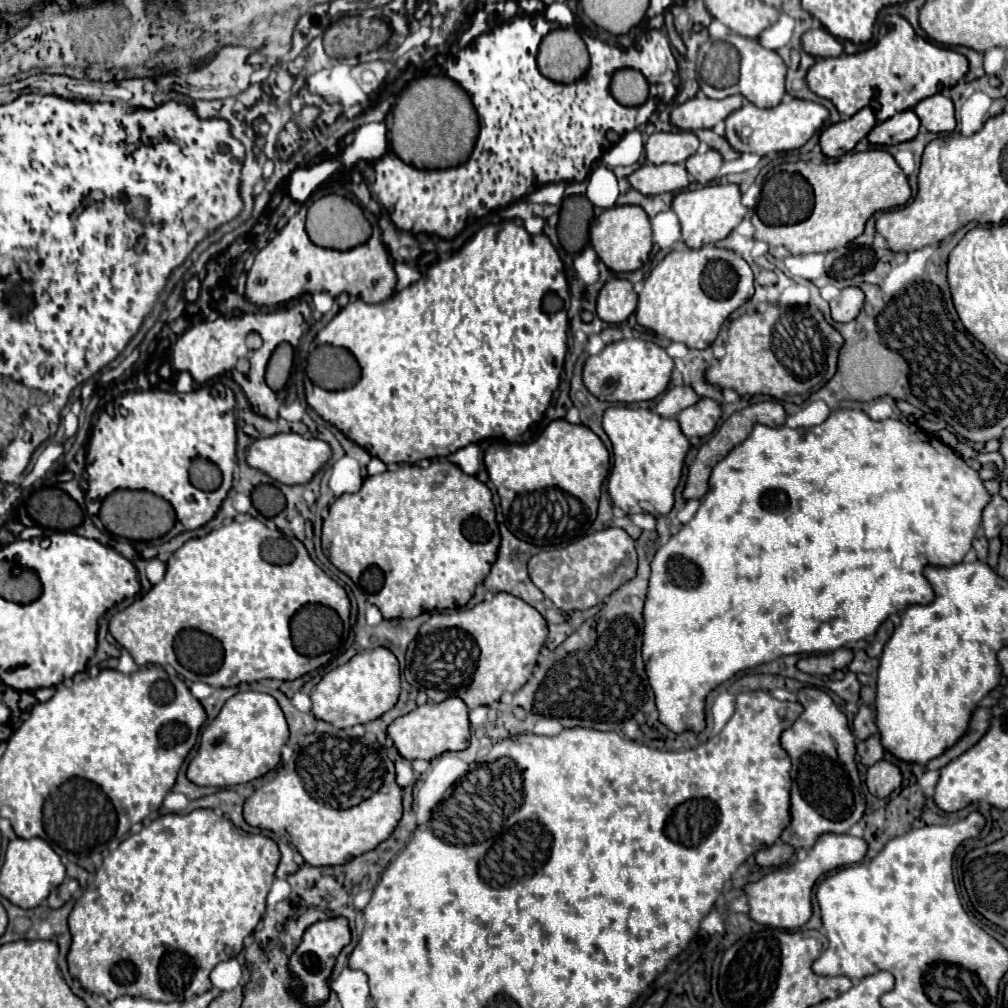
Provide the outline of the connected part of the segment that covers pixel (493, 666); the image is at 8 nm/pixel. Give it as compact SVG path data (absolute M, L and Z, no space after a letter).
M498 592L492 600L484 600L470 610L460 610L454 614L434 612L430 620L420 626L416 638L408 644L404 676L412 686L426 692L432 702L444 702L446 698L458 696L470 710L476 706L488 706L496 702L500 694L514 692L528 682L546 636L546 622L536 608L508 592Z

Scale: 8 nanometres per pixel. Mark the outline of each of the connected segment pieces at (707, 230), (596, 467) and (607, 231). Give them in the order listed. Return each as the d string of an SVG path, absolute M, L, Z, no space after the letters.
M720 170L716 174L716 178L712 181L722 180L723 183L715 183L712 186L706 186L708 184L701 184L700 190L684 190L684 192L678 192L674 196L674 202L672 202L672 210L676 212L678 220L680 220L680 226L682 226L682 240L688 248L692 250L698 250L702 248L704 244L710 244L710 242L718 242L722 238L726 238L738 224L740 220L744 218L746 214L746 208L742 206L740 202L740 190L738 186L732 183L724 183L728 174L720 178Z
M554 420L530 444L490 446L484 454L484 464L500 496L502 514L516 538L534 546L568 546L584 538L596 518L600 488L610 470L610 456L590 428Z
M614 206L602 210L602 214L592 222L590 242L598 258L614 272L634 272L642 268L652 250L652 230L650 218L640 206Z

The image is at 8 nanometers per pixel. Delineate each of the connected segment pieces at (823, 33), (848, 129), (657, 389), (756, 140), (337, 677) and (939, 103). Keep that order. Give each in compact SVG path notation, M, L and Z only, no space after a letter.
M824 28L804 32L802 48L814 58L836 58L842 54L842 44Z
M862 108L848 120L840 120L826 128L820 134L820 148L826 156L838 158L850 152L872 128L876 126L874 112L870 108Z
M618 340L608 344L598 356L590 356L584 364L584 386L590 394L604 402L644 402L660 396L670 382L670 372L674 368L672 358L664 348L644 342L644 340Z
M792 98L788 102L780 102L776 108L766 108L766 110L756 108L746 100L742 108L738 108L726 118L726 140L740 154L748 152L766 156L770 152L788 152L804 146L812 138L812 134L820 130L826 118L828 110L822 104L808 100Z
M376 648L372 652L356 654L344 666L328 672L312 690L312 714L316 720L334 724L336 728L348 728L366 724L388 712L400 694L400 666L396 656L388 648Z
M934 94L930 98L924 98L912 110L916 112L916 116L920 118L922 126L928 132L934 132L934 134L952 132L954 126L956 126L954 104L944 94Z

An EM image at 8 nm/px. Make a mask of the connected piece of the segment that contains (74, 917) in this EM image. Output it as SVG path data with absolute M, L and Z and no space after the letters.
M214 810L156 818L104 858L94 874L94 900L92 890L76 900L68 918L72 934L68 952L70 972L84 990L106 996L108 1002L120 996L184 1002L208 992L212 988L212 968L220 960L238 956L244 948L244 938L260 922L278 860L280 852L274 840L262 834L248 834L226 818L216 816Z

